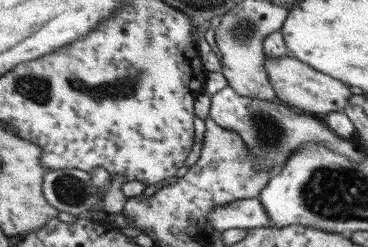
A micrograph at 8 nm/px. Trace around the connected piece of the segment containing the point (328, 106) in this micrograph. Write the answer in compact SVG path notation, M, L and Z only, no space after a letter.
M290 55L266 56L265 71L269 83L273 86L275 96L287 105L298 107L303 112L322 114L343 111L349 105L349 99L352 97L350 86Z

